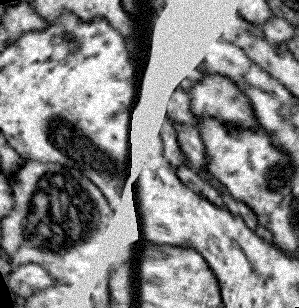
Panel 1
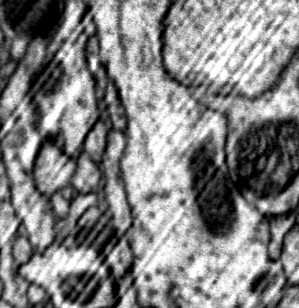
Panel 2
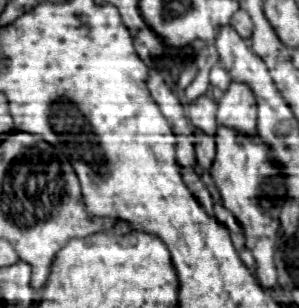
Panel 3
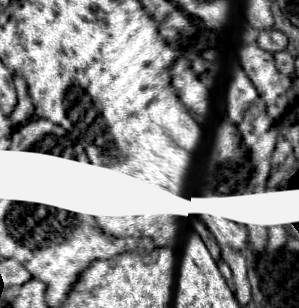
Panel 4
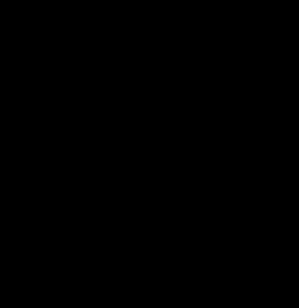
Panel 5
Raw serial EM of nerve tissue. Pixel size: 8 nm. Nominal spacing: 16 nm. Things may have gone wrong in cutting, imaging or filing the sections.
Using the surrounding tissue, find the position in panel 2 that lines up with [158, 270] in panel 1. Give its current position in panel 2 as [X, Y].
[202, 65]

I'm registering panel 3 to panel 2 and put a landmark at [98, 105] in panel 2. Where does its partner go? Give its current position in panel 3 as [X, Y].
[214, 185]

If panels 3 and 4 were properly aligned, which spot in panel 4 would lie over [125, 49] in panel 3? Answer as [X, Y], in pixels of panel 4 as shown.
[147, 40]

